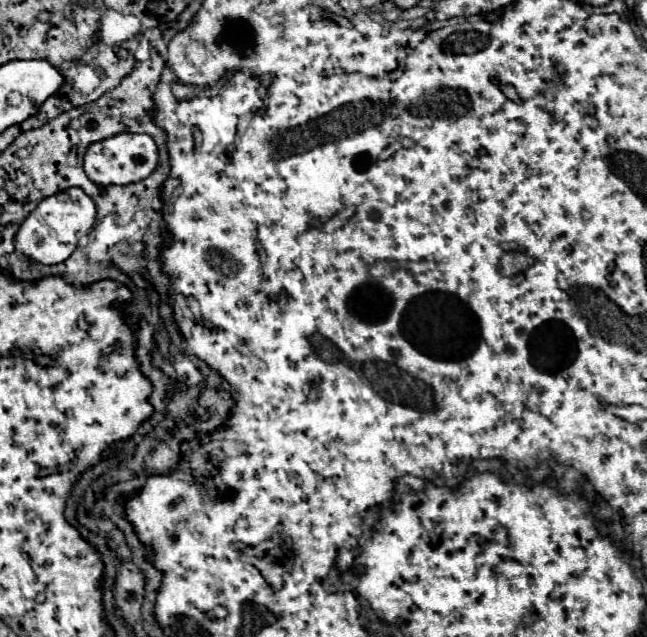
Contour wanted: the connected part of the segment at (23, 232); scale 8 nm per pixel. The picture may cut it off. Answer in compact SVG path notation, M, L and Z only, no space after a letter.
M68 188L64 192L48 196L20 224L20 230L14 236L14 248L22 256L26 256L38 264L46 264L46 266L60 264L74 252L80 236L84 236L92 230L96 223L96 215L94 201L88 194L82 192L82 188Z

